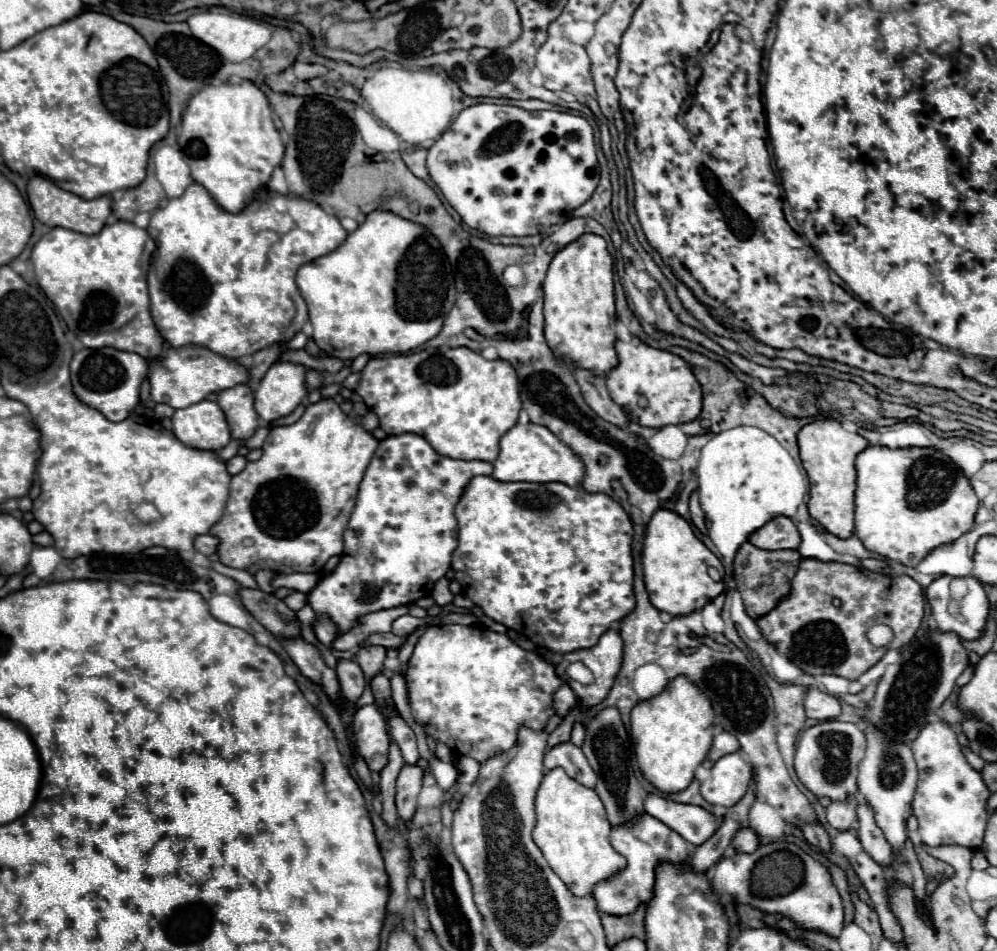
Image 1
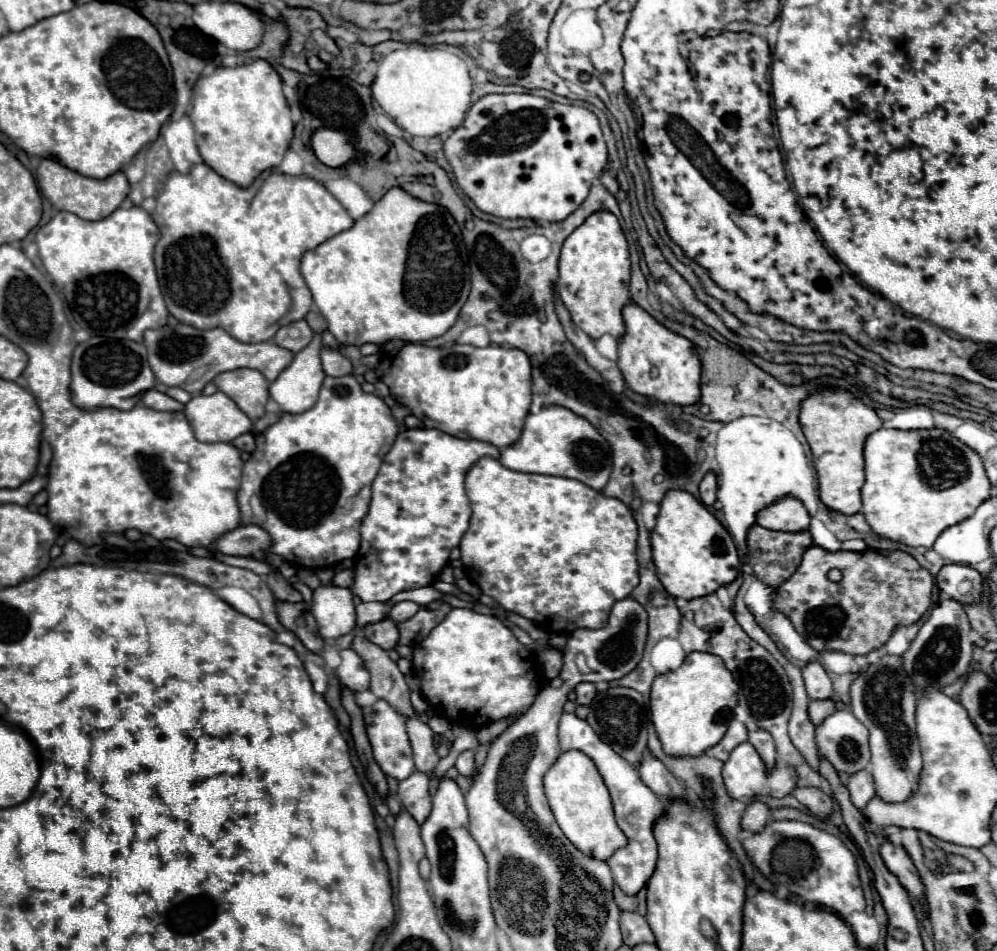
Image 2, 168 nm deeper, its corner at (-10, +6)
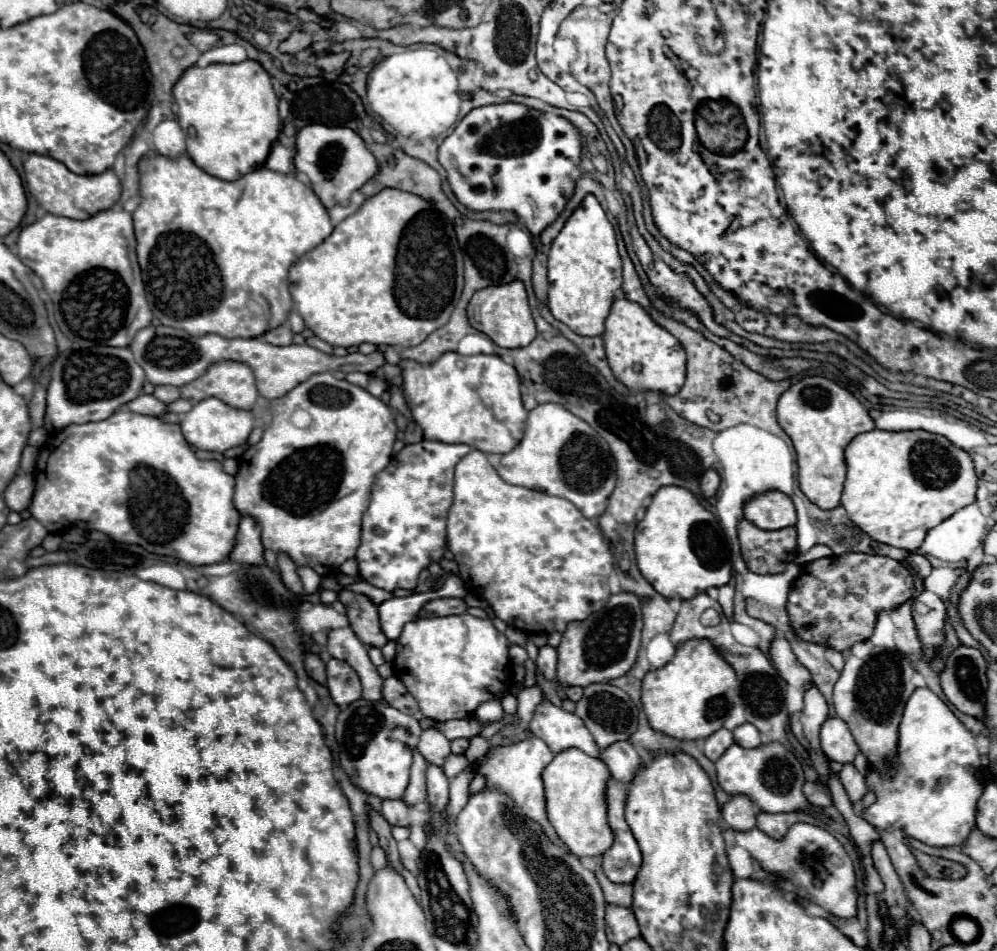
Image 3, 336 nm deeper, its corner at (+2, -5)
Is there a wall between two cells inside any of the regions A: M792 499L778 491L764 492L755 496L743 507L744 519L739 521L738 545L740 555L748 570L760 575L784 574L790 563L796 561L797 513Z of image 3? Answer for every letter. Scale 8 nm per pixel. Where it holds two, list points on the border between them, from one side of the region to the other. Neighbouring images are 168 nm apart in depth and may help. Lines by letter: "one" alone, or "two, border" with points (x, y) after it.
A: two, border (744, 519), (748, 519), (757, 528), (769, 531), (790, 526), (794, 527)

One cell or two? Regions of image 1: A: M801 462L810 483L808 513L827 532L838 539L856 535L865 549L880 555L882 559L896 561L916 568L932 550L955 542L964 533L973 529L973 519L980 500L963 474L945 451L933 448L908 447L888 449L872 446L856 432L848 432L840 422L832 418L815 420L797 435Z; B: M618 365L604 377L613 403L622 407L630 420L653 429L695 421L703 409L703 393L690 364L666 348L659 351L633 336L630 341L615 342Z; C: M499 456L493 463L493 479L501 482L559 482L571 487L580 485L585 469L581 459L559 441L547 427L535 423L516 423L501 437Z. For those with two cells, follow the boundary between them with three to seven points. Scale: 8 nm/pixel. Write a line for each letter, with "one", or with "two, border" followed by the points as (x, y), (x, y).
A: two, border (869, 446), (854, 460), (854, 534)
B: one
C: one

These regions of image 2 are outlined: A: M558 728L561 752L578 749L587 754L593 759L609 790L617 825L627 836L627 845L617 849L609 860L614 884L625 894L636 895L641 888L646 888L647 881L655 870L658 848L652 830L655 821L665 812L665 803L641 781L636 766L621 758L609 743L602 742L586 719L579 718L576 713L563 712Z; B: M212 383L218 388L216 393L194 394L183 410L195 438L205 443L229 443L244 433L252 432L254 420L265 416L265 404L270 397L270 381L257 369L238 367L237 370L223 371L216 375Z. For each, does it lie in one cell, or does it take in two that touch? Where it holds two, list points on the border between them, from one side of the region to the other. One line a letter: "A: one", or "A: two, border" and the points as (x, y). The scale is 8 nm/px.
A: one
B: two, border (218, 390), (224, 392), (253, 420)

